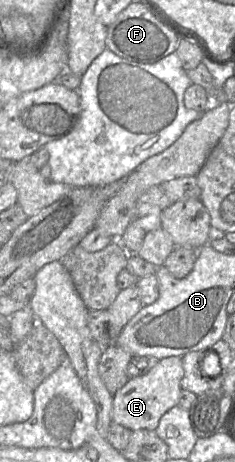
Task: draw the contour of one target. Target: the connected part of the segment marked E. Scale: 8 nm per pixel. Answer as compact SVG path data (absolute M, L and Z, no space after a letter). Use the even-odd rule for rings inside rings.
M170 356L159 360L146 374L129 378L113 395L112 422L131 431L155 430L161 417L178 404L183 376L182 357Z

